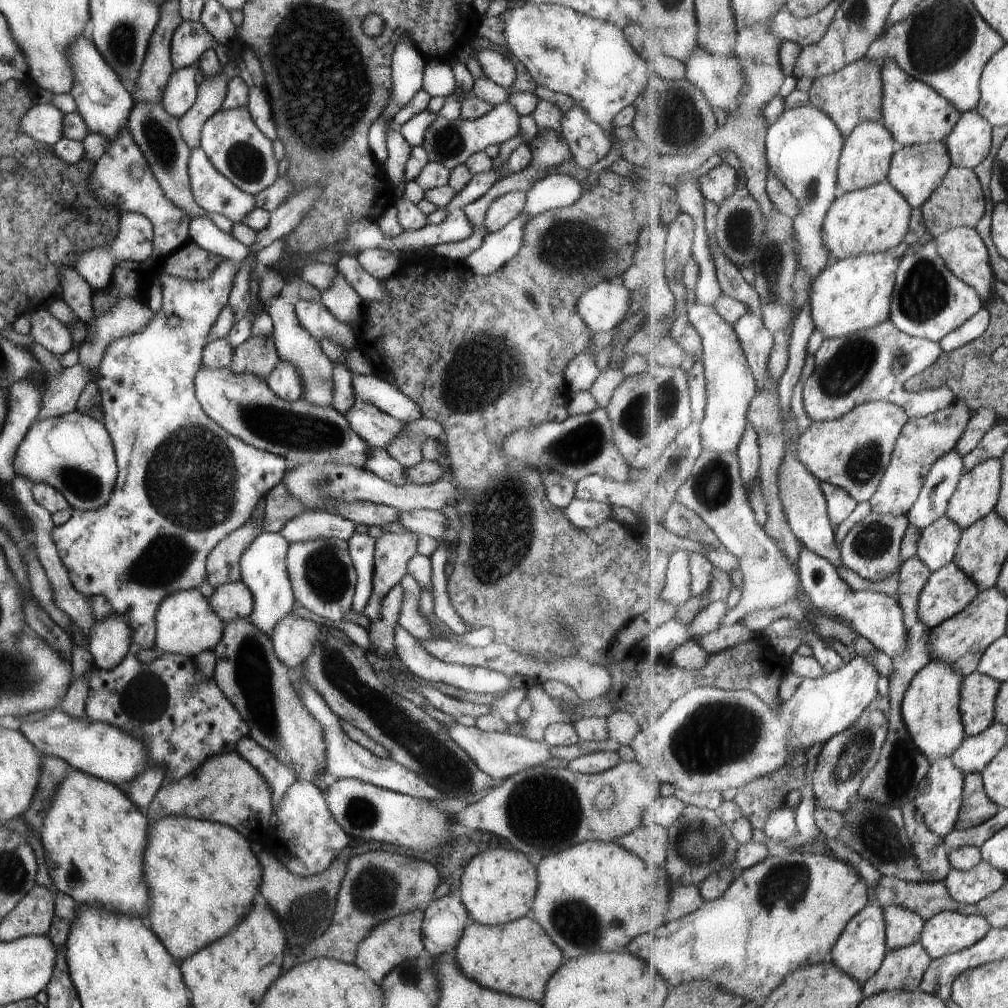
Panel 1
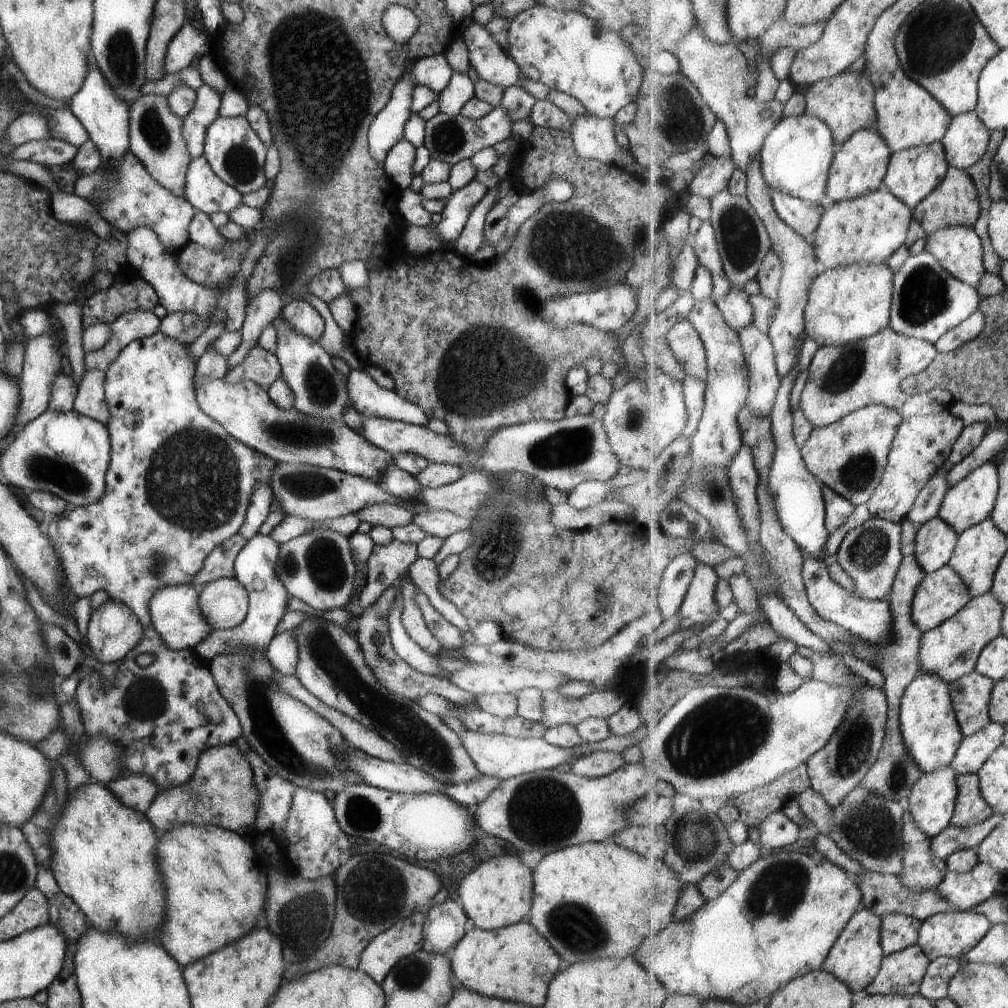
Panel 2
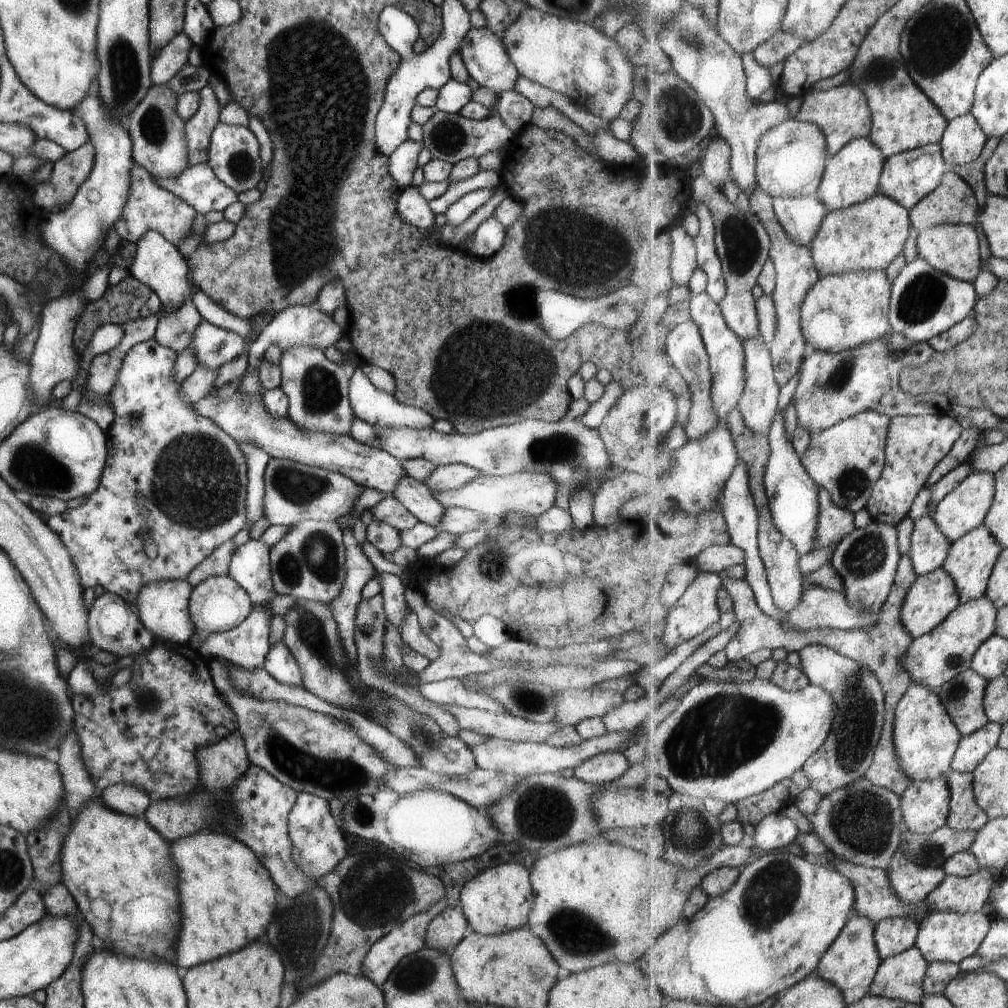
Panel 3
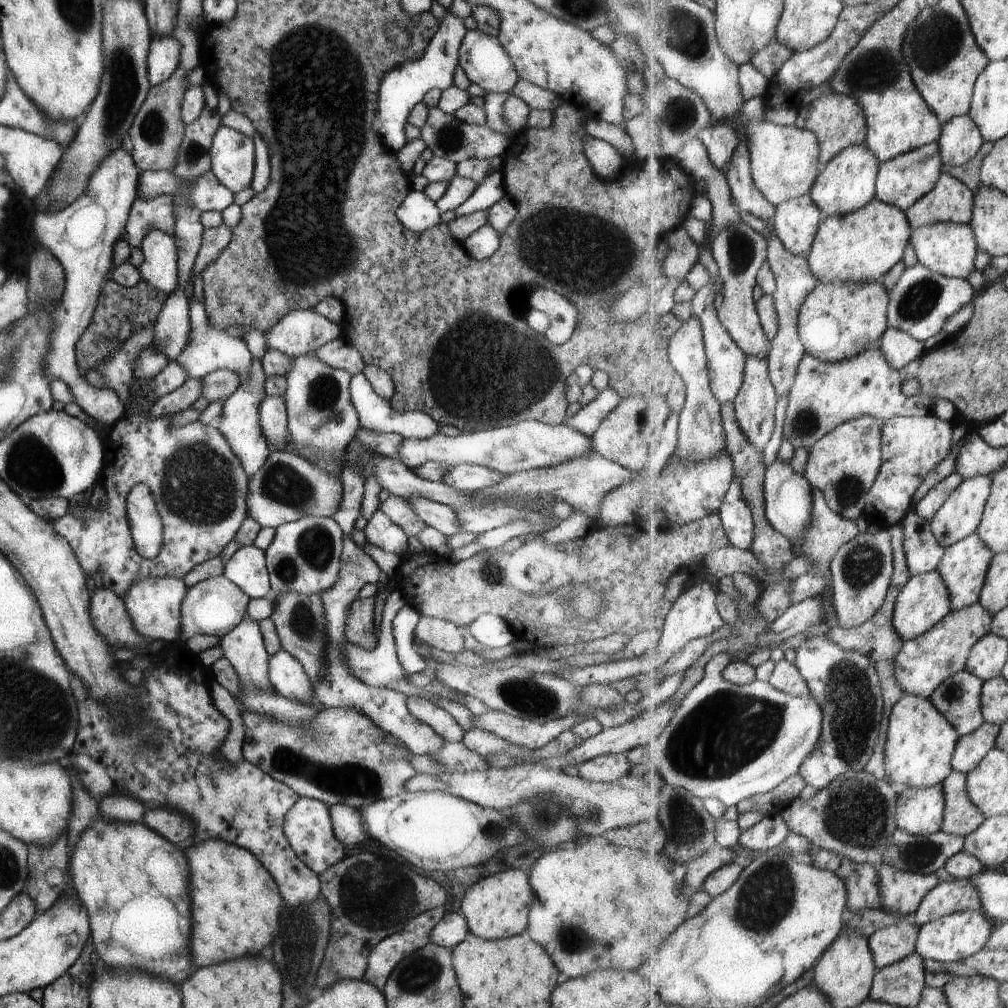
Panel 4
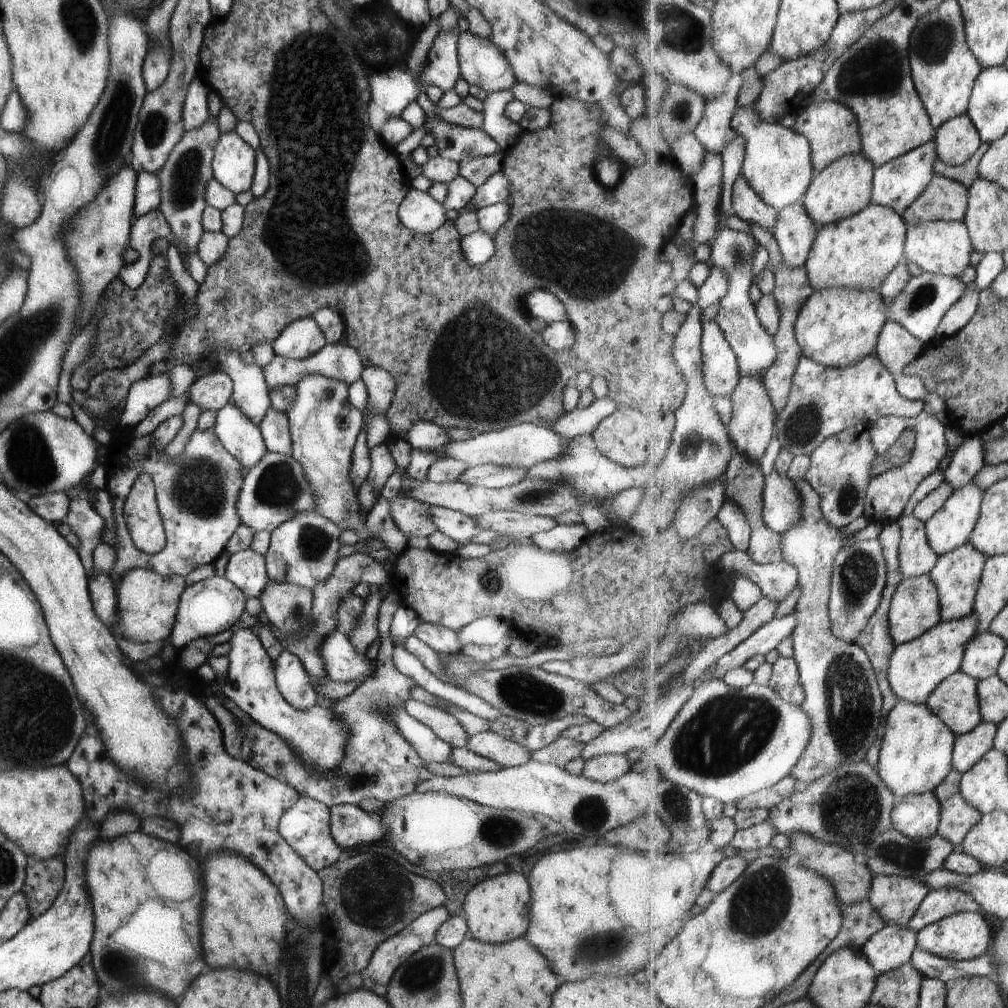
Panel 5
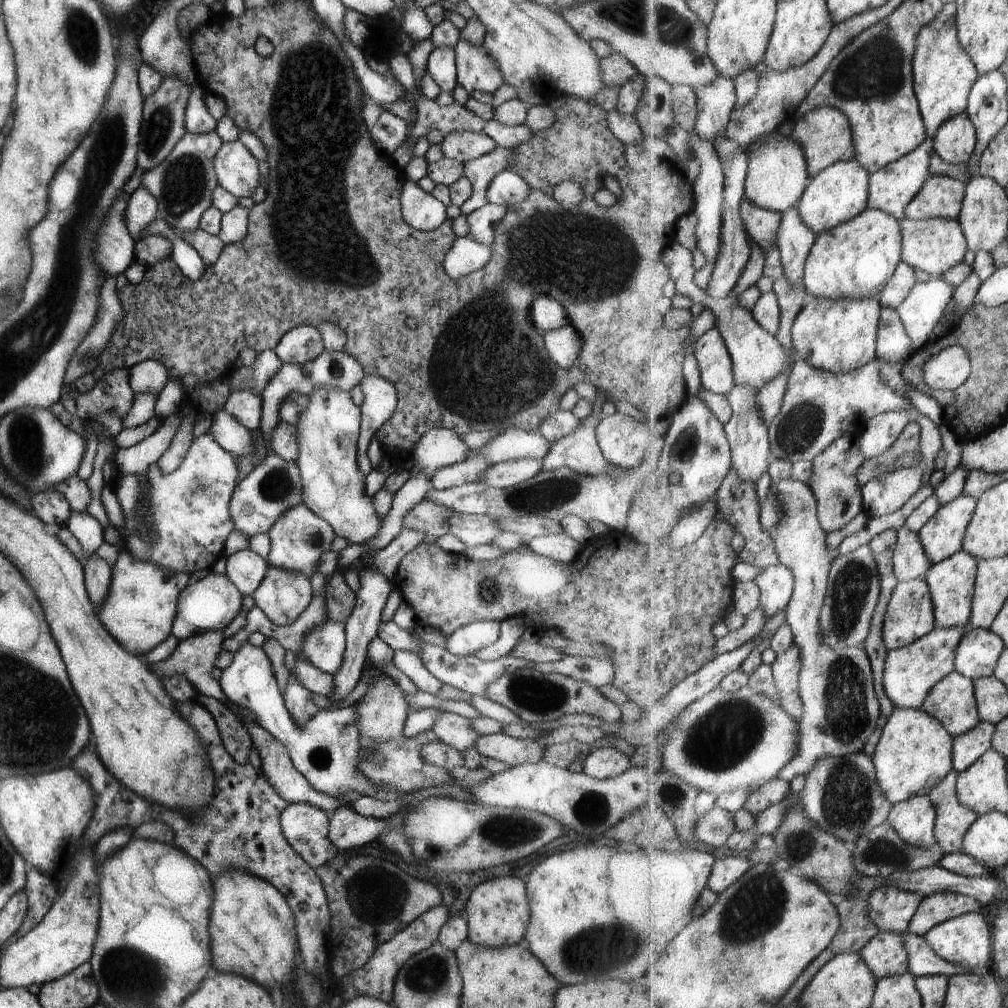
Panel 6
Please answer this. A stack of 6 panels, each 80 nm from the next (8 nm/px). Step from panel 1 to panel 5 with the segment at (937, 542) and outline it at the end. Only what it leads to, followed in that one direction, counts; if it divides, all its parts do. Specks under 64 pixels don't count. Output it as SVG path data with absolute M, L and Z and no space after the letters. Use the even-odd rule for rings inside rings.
M915 514L903 516L898 522L903 536L899 560L904 579L931 574L940 557L929 544L925 522L921 522Z

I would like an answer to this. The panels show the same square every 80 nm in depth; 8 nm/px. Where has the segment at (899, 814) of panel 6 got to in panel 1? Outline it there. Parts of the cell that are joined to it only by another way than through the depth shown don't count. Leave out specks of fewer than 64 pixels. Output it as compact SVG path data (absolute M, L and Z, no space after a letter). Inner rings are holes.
M941 758L932 763L929 774L919 782L917 796L913 805L923 814L925 824L936 834L945 837L957 829L957 820L961 816L961 808L965 802L965 772L953 764L953 758Z

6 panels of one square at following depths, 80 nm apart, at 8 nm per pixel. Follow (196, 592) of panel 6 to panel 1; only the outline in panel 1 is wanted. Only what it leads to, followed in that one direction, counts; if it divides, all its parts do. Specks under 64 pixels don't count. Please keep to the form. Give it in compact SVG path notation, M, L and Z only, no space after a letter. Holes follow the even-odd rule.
M240 580L219 584L207 600L209 608L223 620L224 624L235 618L248 616L253 608L253 594Z

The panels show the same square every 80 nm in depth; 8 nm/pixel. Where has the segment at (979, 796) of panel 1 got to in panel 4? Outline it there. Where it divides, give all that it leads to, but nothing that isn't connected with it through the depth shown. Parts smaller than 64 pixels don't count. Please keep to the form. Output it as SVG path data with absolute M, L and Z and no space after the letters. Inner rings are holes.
M951 772L944 781L945 816L943 831L953 836L970 836L987 820L969 798L968 774Z

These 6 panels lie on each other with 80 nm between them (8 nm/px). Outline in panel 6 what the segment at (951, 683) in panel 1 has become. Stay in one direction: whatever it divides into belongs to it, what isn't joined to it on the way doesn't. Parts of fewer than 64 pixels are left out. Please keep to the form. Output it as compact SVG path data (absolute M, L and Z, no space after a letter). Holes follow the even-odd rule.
M896 709L872 757L884 797L892 805L913 797L927 797L954 769L954 739L937 717L922 709Z

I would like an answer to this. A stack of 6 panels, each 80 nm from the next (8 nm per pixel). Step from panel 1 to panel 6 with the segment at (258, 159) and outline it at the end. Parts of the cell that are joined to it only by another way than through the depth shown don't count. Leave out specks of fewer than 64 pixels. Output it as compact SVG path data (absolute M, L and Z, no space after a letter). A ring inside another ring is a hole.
M241 141L221 143L214 158L218 185L235 196L250 197L260 182L260 164Z

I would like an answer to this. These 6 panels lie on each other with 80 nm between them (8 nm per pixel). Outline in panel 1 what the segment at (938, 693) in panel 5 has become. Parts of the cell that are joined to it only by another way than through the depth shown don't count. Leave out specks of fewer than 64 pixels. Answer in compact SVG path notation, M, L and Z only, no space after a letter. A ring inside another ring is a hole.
M976 671L961 682L961 716L968 737L981 735L996 723L999 680Z

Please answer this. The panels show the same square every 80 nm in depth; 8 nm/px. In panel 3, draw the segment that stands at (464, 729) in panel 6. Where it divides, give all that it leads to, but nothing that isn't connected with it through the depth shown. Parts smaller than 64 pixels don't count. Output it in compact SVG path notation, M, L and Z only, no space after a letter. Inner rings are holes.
M377 594L367 600L361 599L360 602L357 602L357 606L355 606L355 618L353 618L355 630L353 630L353 641L356 649L355 654L359 680L361 680L365 686L371 686L371 688L376 689L381 693L385 693L399 701L405 702L405 704L411 706L415 712L429 716L431 720L435 720L437 727L441 728L447 736L457 737L460 729L457 722L455 722L455 718L453 718L449 712L445 712L443 708L439 708L437 703L431 703L429 700L423 698L423 696L417 692L417 688L407 686L407 684L395 684L393 680L389 680L387 676L381 676L381 674L377 672L375 662L381 660L381 642L383 642L383 632L385 632L386 621L382 600L381 594Z

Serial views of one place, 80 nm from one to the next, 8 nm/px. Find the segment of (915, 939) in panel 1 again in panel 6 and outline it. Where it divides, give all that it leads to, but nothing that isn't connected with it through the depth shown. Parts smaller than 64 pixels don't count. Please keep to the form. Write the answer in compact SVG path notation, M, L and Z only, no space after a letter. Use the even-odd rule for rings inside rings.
M881 931L860 952L863 960L869 965L869 968L872 968L878 979L910 972L904 934Z

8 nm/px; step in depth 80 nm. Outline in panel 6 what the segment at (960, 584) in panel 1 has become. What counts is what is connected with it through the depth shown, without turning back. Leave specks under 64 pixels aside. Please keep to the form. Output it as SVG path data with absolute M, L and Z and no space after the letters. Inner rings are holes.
M925 578L900 582L893 591L883 623L883 638L890 651L903 648L927 636L936 628L932 590Z

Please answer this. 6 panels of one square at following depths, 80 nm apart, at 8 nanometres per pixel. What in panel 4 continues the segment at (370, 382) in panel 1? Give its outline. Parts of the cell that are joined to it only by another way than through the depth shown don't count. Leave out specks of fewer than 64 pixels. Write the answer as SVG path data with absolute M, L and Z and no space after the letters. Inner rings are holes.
M361 372L350 378L348 392L351 405L355 408L360 428L365 428L365 430L369 430L369 432L377 432L377 434L395 433L402 438L417 438L417 440L429 438L431 434L438 432L438 425L431 416L419 410L398 412L389 404L389 400L383 400L381 396L377 396Z

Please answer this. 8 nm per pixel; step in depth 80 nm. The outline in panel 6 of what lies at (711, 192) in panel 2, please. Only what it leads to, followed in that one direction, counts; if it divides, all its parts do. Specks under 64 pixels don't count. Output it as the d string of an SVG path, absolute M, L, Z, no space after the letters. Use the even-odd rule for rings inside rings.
M723 75L704 87L694 88L699 100L696 130L701 138L713 142L719 133L725 135L731 113L736 107L735 82Z

